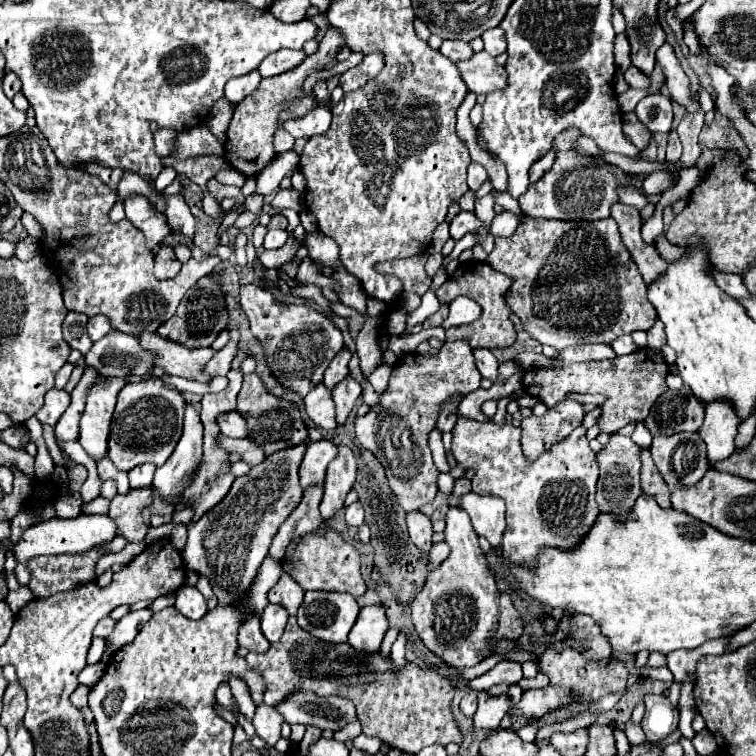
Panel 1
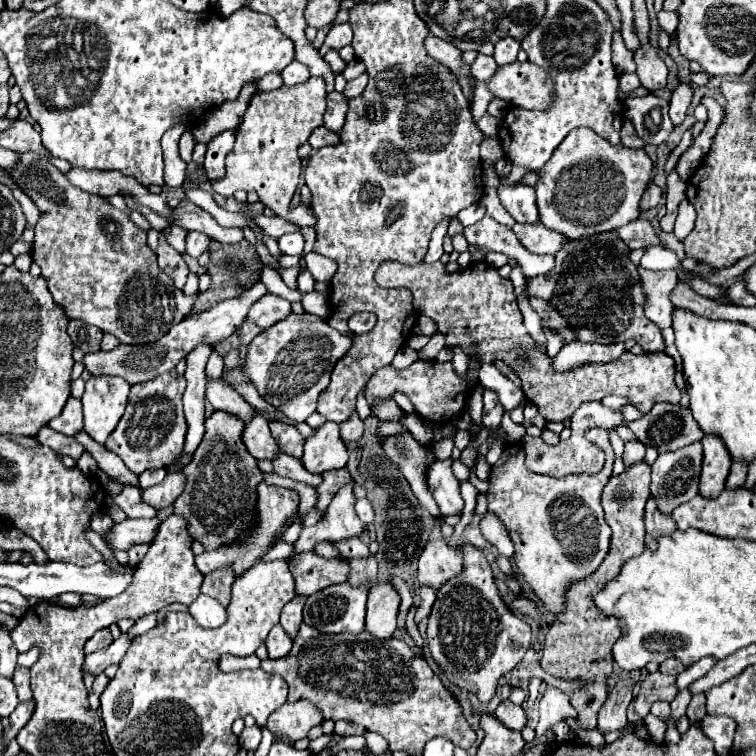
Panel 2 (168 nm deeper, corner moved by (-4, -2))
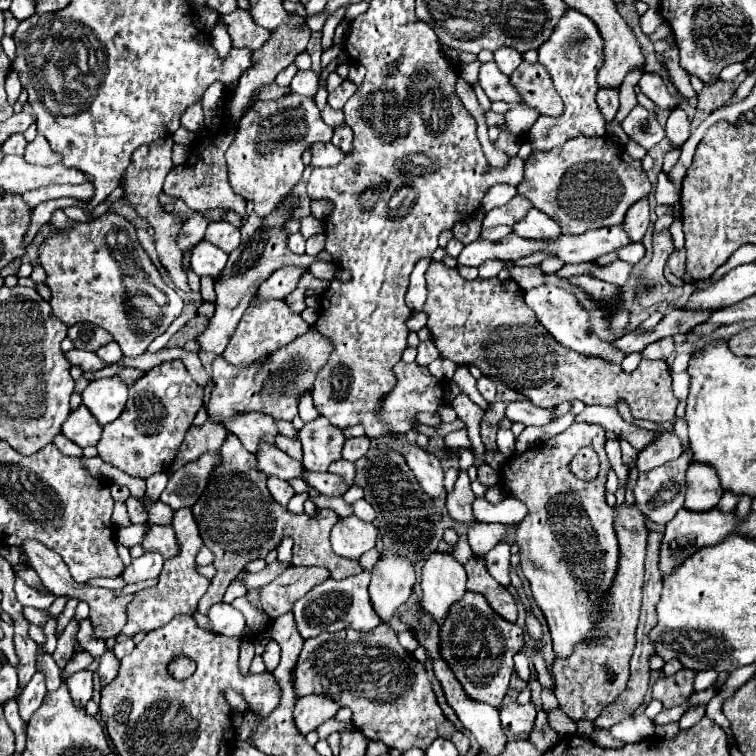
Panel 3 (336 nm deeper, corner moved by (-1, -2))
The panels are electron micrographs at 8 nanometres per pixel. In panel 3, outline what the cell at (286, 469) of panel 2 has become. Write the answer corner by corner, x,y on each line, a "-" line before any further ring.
305,472
305,480
309,486
319,490
325,496
343,496
351,486
345,484
339,476
329,472

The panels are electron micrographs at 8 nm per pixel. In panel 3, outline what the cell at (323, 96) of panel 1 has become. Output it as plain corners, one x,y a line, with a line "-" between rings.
341,126
341,128
335,128
335,134
333,134
333,140
331,140
339,150
343,150
345,154
353,152
353,132
349,126

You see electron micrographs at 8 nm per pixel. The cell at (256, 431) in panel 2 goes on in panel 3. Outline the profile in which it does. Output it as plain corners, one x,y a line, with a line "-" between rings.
261,444
259,454
257,454
259,470
265,472
267,476
277,476
281,480
293,480
293,478
303,478
303,464
281,452
275,444

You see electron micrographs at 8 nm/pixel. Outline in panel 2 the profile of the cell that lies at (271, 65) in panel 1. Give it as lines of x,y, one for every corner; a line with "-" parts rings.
294,60
280,72
280,76
282,76
284,84
294,86
294,84
300,84
300,82
308,80
310,73
307,66

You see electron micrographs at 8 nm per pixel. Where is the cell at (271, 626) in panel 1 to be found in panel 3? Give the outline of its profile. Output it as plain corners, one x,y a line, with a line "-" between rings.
269,640
269,644
265,646
265,652
263,652
263,662
265,662
265,670
267,672
273,672
279,664
279,658
281,658
281,650
279,650
279,644
275,640

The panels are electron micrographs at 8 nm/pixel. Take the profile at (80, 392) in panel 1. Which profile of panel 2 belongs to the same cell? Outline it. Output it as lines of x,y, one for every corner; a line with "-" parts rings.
84,430
78,432
78,434
74,436
74,440
78,440
78,442
84,446
84,450
86,450
92,458
96,458
100,470
104,470
108,476
116,478
116,480
122,482
122,484
134,484
134,486
138,486
138,476
136,476
134,472
130,472
130,470
124,466
124,462
122,462
114,452
110,452
108,448
96,444

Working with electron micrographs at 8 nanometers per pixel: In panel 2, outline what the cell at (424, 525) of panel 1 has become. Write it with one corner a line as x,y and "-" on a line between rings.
428,540
418,558
418,580
438,590
446,580
462,572
458,550
446,546
444,540

